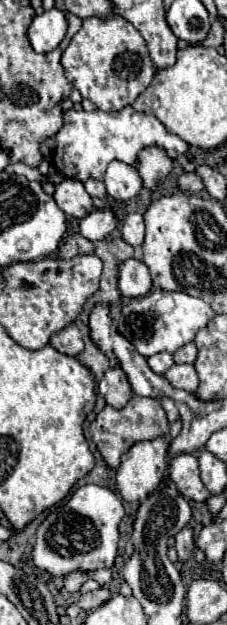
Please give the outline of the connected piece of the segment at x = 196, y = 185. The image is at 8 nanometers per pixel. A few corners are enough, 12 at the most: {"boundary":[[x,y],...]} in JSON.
{"boundary":[[195,172],[179,178],[179,188],[185,192],[203,192],[205,184]]}

